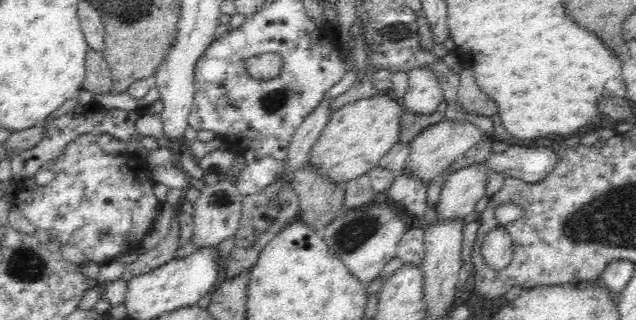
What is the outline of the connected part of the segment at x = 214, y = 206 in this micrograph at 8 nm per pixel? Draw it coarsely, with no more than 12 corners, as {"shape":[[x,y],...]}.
{"shape":[[232,179],[199,185],[192,243],[234,237],[244,195]]}

